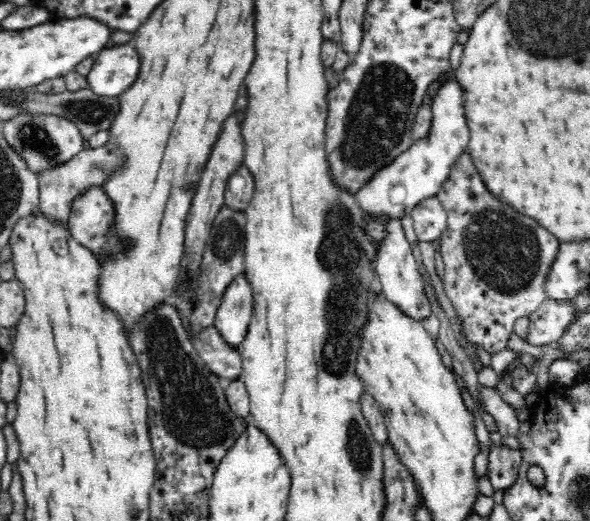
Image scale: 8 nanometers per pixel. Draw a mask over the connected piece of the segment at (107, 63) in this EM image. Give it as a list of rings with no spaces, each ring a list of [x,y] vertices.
[[[134,43],[104,49],[87,75],[88,85],[98,95],[120,96],[138,79],[142,61]]]

